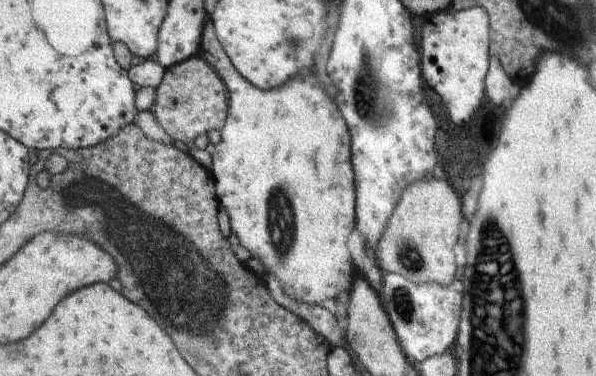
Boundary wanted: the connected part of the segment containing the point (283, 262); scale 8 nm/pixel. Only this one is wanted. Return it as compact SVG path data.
M211 18L206 20L203 28L203 42L198 57L204 60L220 75L229 94L229 115L221 132L219 143L215 144L215 151L211 156L211 173L215 176L217 194L219 195L220 209L224 209L229 217L230 230L238 238L238 242L242 245L249 254L257 258L266 273L270 273L280 279L284 292L297 301L309 304L319 305L324 300L334 300L336 296L345 290L348 292L350 286L350 274L352 274L352 266L350 266L350 258L346 252L346 238L350 234L350 230L354 228L354 190L352 190L352 170L350 170L350 152L348 152L348 132L346 126L336 110L336 106L332 104L332 98L324 94L324 90L320 88L322 82L319 72L316 76L312 76L312 72L302 72L298 77L289 81L283 87L271 91L263 91L257 86L254 86L246 77L242 76L241 72L234 66L229 54L224 50L220 39L215 31L215 24Z

